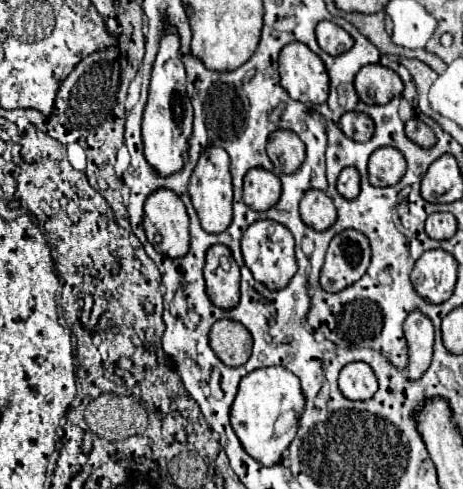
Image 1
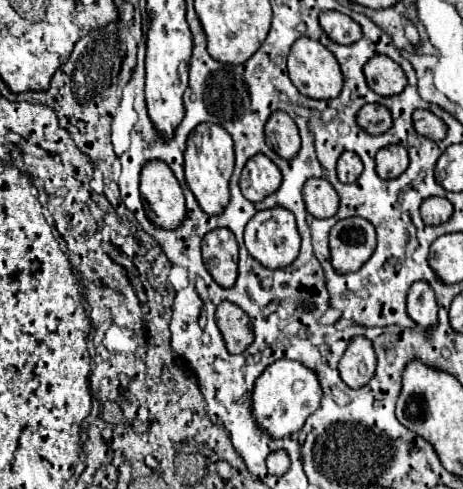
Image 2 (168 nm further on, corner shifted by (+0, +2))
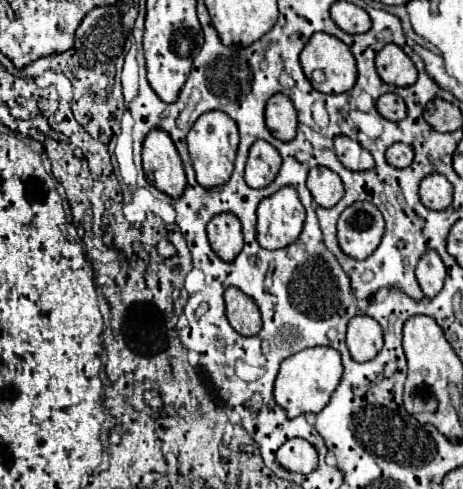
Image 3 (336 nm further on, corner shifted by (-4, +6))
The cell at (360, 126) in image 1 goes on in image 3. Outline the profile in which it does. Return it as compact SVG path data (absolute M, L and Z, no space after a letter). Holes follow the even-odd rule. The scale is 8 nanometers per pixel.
M385 93L377 99L377 111L389 121L401 121L407 117L405 101L397 93Z

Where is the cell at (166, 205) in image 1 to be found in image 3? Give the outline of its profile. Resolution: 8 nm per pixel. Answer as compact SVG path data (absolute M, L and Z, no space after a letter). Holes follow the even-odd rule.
M151 129L143 141L143 171L151 185L169 197L181 197L187 181L173 139L163 129Z

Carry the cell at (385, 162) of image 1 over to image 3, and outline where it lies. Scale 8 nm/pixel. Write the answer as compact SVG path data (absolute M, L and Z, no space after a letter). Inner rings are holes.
M395 143L387 149L387 163L393 167L407 167L413 161L413 147L405 143Z

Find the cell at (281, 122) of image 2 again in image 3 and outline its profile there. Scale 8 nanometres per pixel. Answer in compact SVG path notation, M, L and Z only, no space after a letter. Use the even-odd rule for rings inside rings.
M275 93L265 107L265 125L281 141L291 141L297 133L297 111L291 99L283 93Z

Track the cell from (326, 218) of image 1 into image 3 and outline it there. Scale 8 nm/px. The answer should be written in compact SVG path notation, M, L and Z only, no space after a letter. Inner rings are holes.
M313 167L309 171L307 187L321 207L333 207L345 193L341 177L327 167Z

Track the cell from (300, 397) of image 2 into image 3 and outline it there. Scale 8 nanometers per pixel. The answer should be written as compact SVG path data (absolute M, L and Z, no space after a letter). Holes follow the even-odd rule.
M321 345L303 349L281 363L277 381L275 381L275 401L287 411L289 417L299 413L319 413L331 399L331 393L337 389L343 375L343 363L337 349Z

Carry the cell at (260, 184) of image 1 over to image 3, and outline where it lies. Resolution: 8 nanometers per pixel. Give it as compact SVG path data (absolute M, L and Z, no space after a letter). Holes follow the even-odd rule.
M259 139L251 145L249 149L249 157L247 157L247 163L245 163L245 181L249 187L267 187L273 179L275 179L275 173L279 173L279 153L277 149Z

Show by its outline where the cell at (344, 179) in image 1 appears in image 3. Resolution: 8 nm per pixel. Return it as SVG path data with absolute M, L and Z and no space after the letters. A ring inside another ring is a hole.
M337 135L333 137L335 143L335 153L339 157L339 161L351 169L351 171L365 171L365 169L373 169L375 161L371 157L371 153L367 153L367 149L363 149L357 141L345 137L345 135Z

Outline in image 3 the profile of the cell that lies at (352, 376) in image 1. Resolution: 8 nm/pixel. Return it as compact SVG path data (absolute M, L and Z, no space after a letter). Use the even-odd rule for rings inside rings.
M357 315L347 325L347 347L355 361L373 359L383 347L381 325L369 315Z

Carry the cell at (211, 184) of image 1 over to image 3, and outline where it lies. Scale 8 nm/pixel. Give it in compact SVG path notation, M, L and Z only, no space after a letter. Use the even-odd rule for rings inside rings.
M207 111L195 121L191 131L187 133L187 147L189 147L189 155L191 155L191 161L193 161L193 169L197 173L199 185L211 189L211 187L227 181L227 177L231 177L237 145L239 145L237 125L227 113Z

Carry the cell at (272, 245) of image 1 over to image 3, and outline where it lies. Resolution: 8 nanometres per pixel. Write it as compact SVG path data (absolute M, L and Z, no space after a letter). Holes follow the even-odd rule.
M281 187L257 205L257 241L265 249L281 249L303 231L305 209L295 187Z

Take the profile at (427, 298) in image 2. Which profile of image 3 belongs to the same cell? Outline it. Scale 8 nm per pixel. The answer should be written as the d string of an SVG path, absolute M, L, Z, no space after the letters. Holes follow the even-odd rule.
M429 249L417 263L417 281L425 293L425 297L435 297L435 293L439 293L439 289L443 289L443 281L447 275L447 269L439 257L437 251Z

